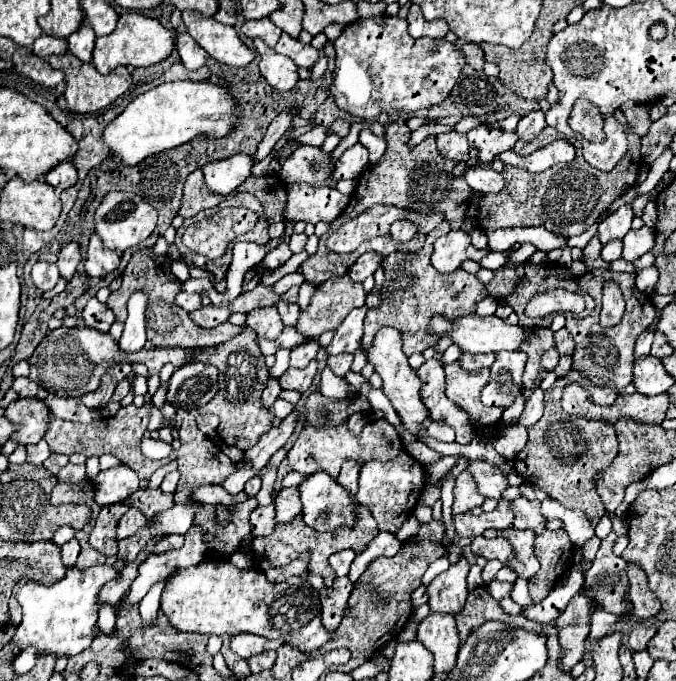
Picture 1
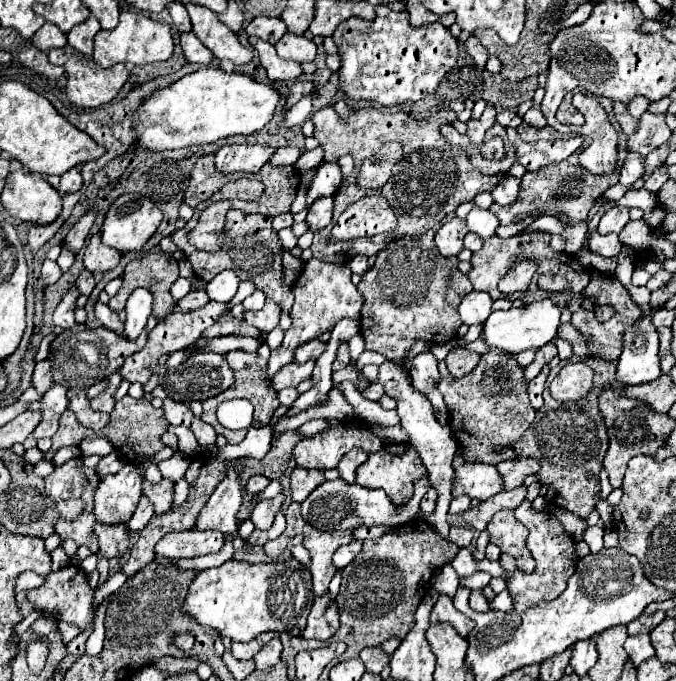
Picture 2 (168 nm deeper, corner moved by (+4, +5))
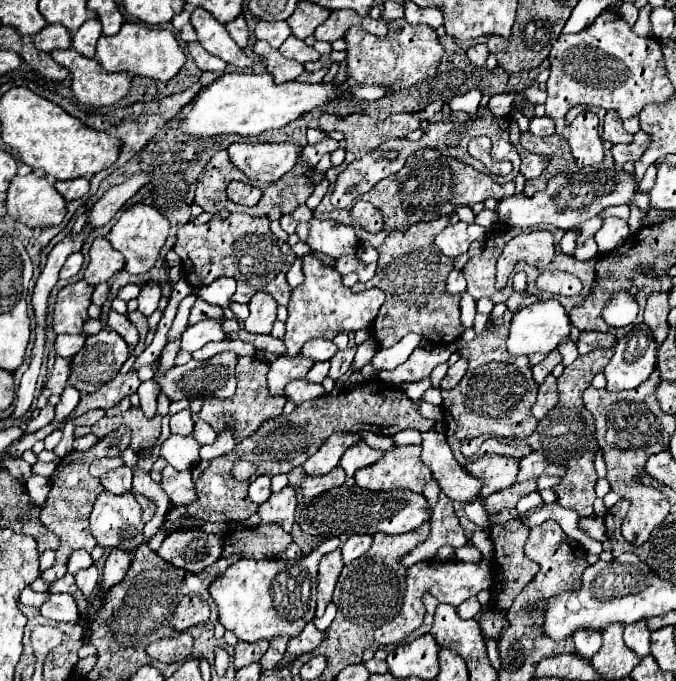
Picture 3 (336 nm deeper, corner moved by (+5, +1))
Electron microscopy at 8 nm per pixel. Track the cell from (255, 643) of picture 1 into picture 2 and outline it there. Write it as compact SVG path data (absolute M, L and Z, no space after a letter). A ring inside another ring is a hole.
M252 639L248 643L232 641L232 647L230 647L230 651L232 651L232 655L236 659L252 659L260 649L262 649L262 641L260 639Z

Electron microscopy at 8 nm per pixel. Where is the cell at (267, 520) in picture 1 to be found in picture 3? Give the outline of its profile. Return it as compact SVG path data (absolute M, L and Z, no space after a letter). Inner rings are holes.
M287 485L285 489L281 489L279 493L273 493L269 497L269 501L265 501L259 507L259 515L263 519L263 523L277 523L283 525L283 529L287 533L291 533L291 527L295 523L295 507L297 507L297 493L295 487Z

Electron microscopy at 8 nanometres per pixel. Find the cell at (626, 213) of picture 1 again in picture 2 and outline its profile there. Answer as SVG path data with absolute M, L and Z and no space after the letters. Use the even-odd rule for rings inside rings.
M614 207L602 215L600 225L598 225L598 233L602 233L602 235L620 233L622 227L628 223L628 219L630 219L628 207Z

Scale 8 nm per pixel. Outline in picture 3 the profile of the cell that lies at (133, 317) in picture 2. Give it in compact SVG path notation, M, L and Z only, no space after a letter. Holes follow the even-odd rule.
M147 283L143 287L143 291L141 291L141 295L137 297L139 311L149 317L157 309L159 299L161 299L161 287L159 287L159 283Z

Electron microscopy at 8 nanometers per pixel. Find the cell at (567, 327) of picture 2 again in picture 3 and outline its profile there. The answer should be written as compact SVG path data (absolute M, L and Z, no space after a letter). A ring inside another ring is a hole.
M583 331L581 339L577 343L579 347L579 355L585 355L593 349L601 349L601 347L613 347L617 341L615 335L611 333L597 333L597 331Z

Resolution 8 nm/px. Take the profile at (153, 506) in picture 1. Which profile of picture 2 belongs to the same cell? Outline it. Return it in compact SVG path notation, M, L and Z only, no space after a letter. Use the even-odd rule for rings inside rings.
M162 479L160 483L152 485L148 481L144 481L144 495L150 499L150 503L154 505L154 511L160 515L160 513L166 513L172 505L172 499L174 499L174 483L168 481L168 479Z

